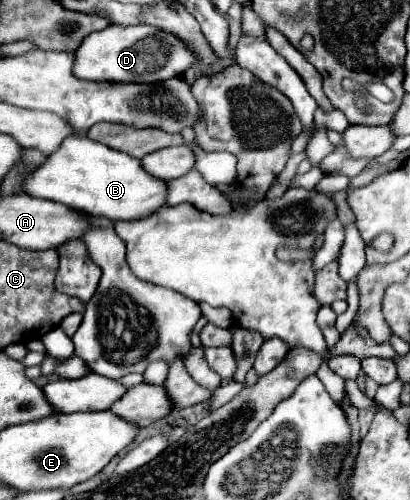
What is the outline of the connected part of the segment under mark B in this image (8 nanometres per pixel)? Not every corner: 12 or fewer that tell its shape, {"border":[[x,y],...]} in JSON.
{"border":[[85,135],[23,183],[25,193],[111,221],[167,205],[167,183]]}

